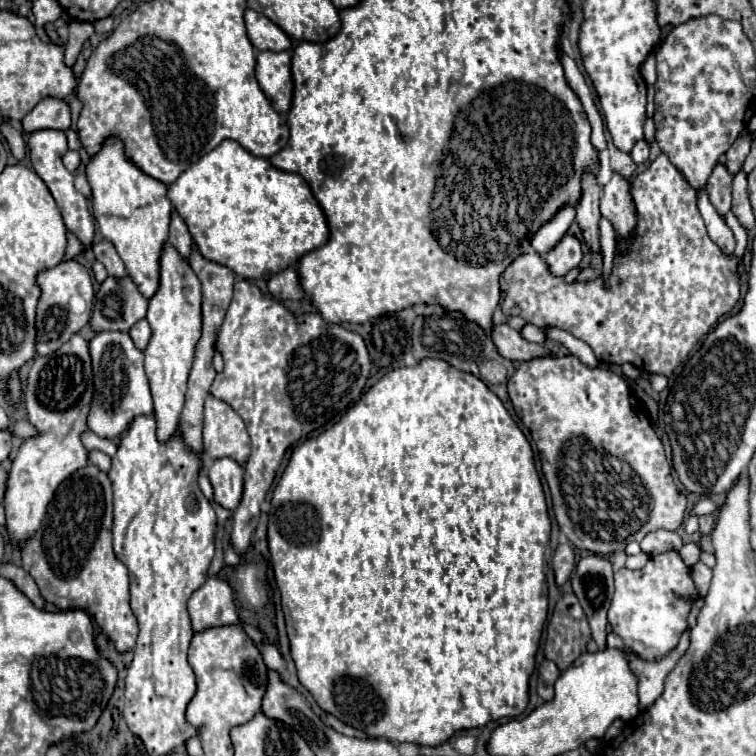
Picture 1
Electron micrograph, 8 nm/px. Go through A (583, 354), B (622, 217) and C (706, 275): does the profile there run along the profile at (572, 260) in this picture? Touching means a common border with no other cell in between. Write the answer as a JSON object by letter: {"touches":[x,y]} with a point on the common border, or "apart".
{"A":"apart","B":"apart","C":{"touches":[549,269]}}

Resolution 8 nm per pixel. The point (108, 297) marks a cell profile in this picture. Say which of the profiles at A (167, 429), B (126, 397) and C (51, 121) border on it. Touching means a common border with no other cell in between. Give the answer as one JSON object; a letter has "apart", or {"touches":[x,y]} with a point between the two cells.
{"A":{"touches":[147,308]},"B":{"touches":[113,330]},"C":"apart"}

